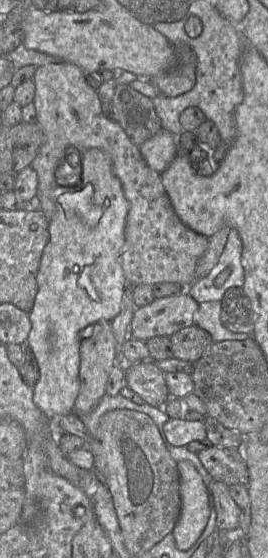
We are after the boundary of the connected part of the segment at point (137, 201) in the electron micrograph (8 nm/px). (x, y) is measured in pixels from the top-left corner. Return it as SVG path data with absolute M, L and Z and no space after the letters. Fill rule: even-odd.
M59 62L37 67L33 76L35 95L33 103L36 109L36 121L42 127L45 141L30 166L38 176L38 188L35 199L49 221L56 212L54 190L58 186L55 172L64 160L66 150L74 147L80 155L87 149L98 148L106 153L112 162L114 174L119 178L124 195L129 202L129 211L125 224L125 243L121 253L121 265L125 274L127 287L138 284L153 285L161 282L174 282L184 289L195 281L195 269L198 260L208 247L208 237L187 227L175 213L170 198L162 183L161 174L149 167L143 159L139 148L132 143L118 122L108 119L102 112L97 91L85 81L84 71L68 62Z

